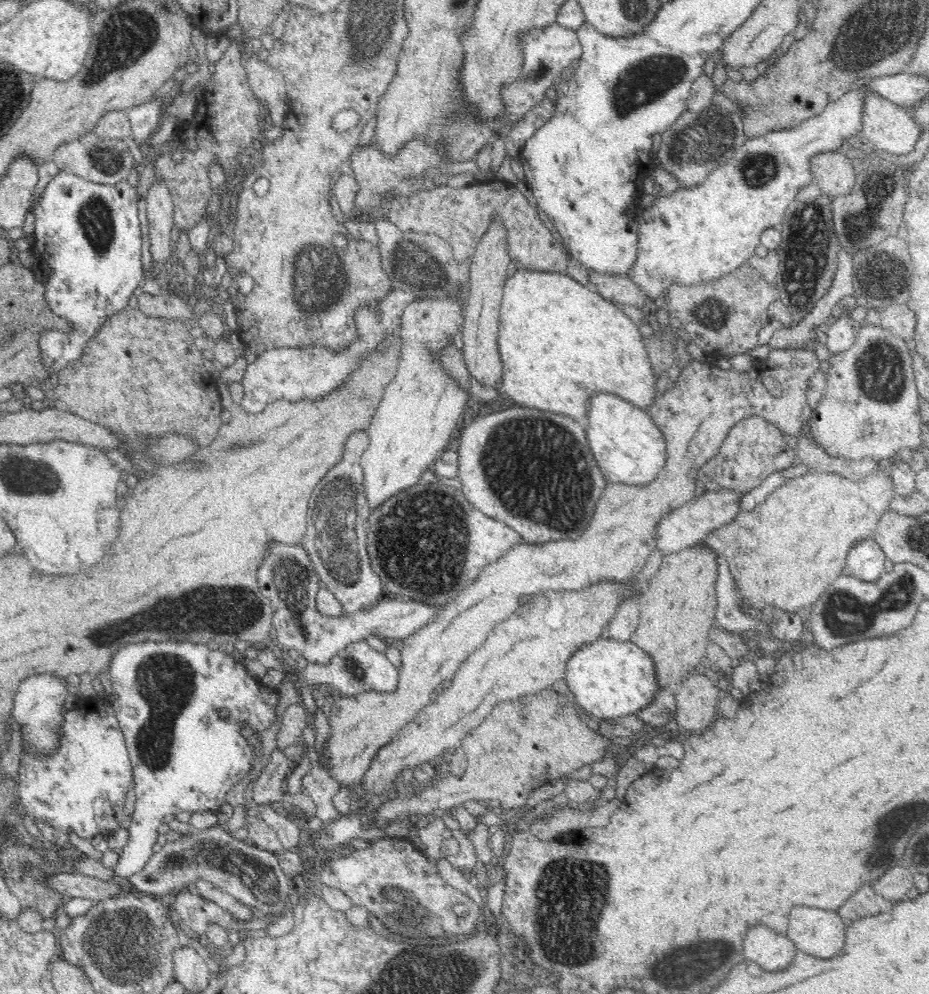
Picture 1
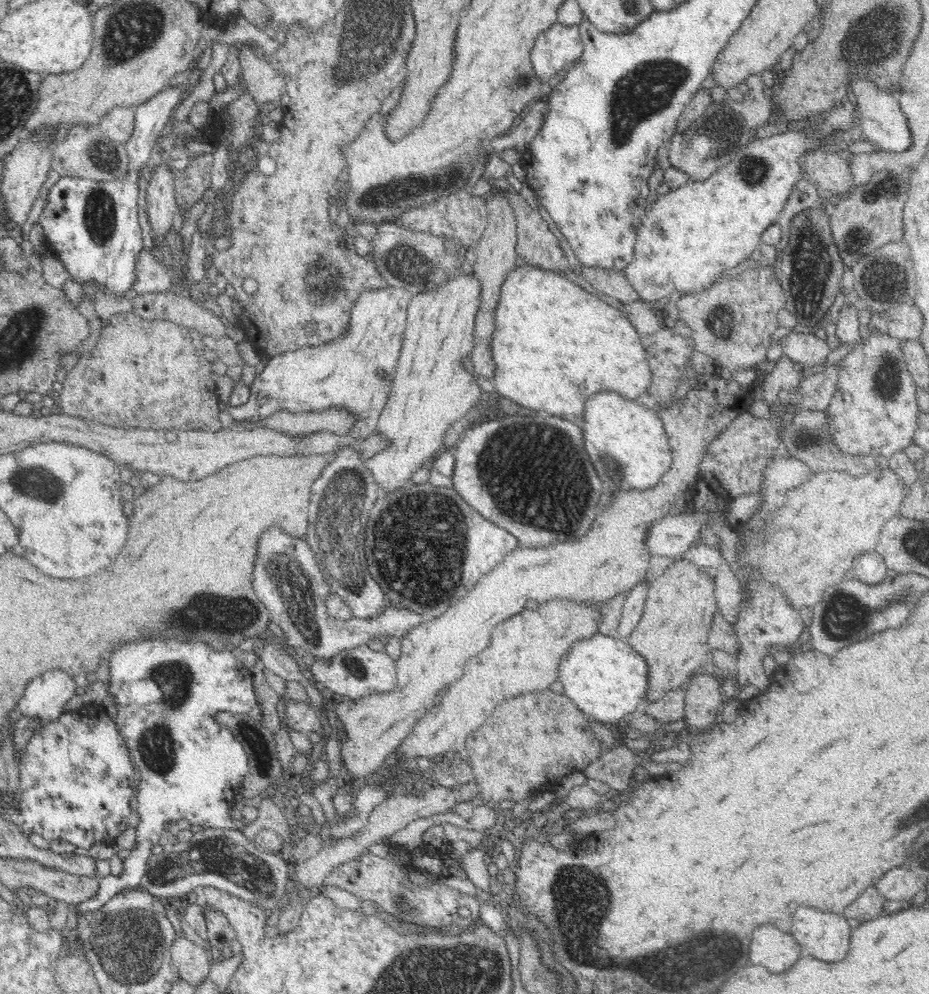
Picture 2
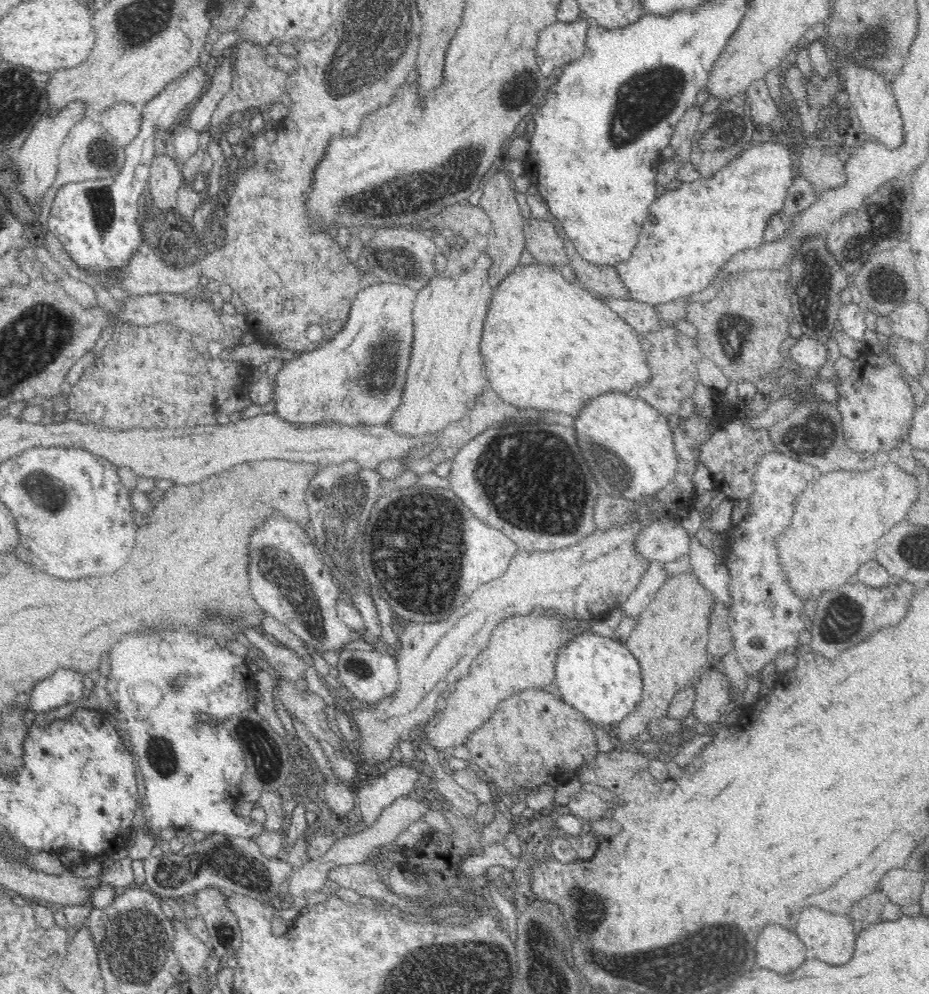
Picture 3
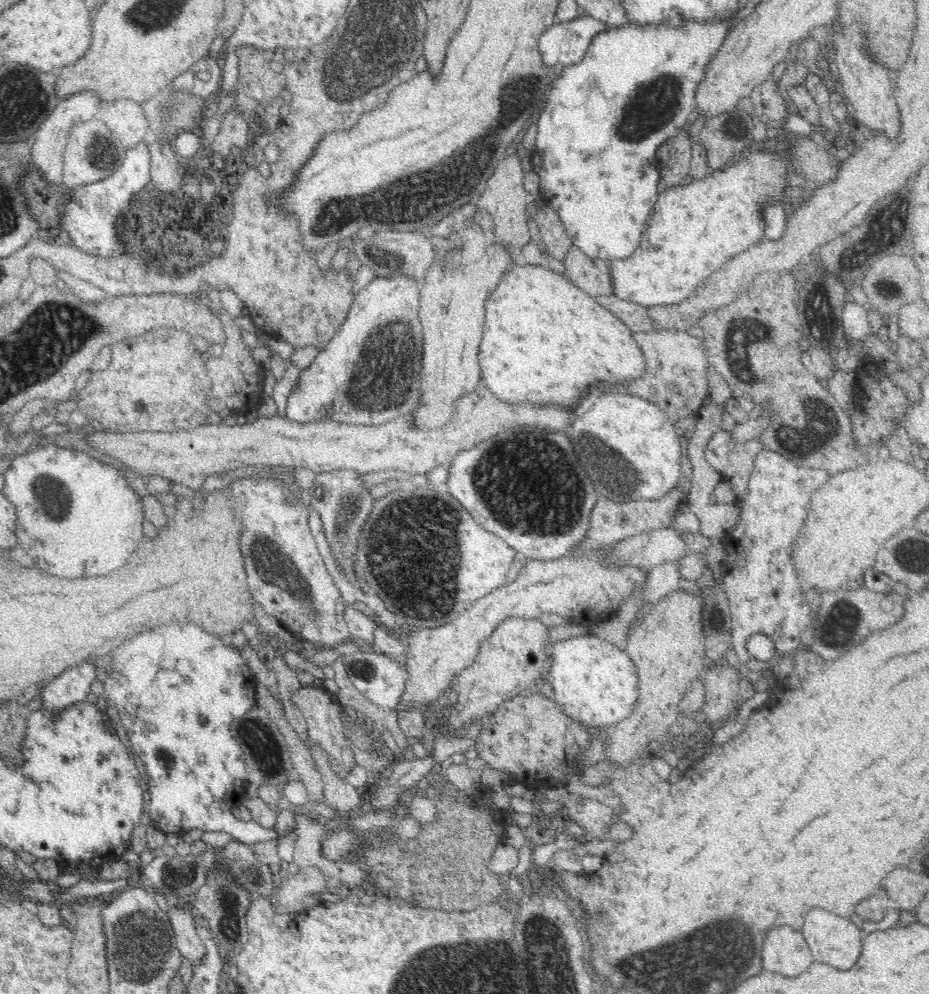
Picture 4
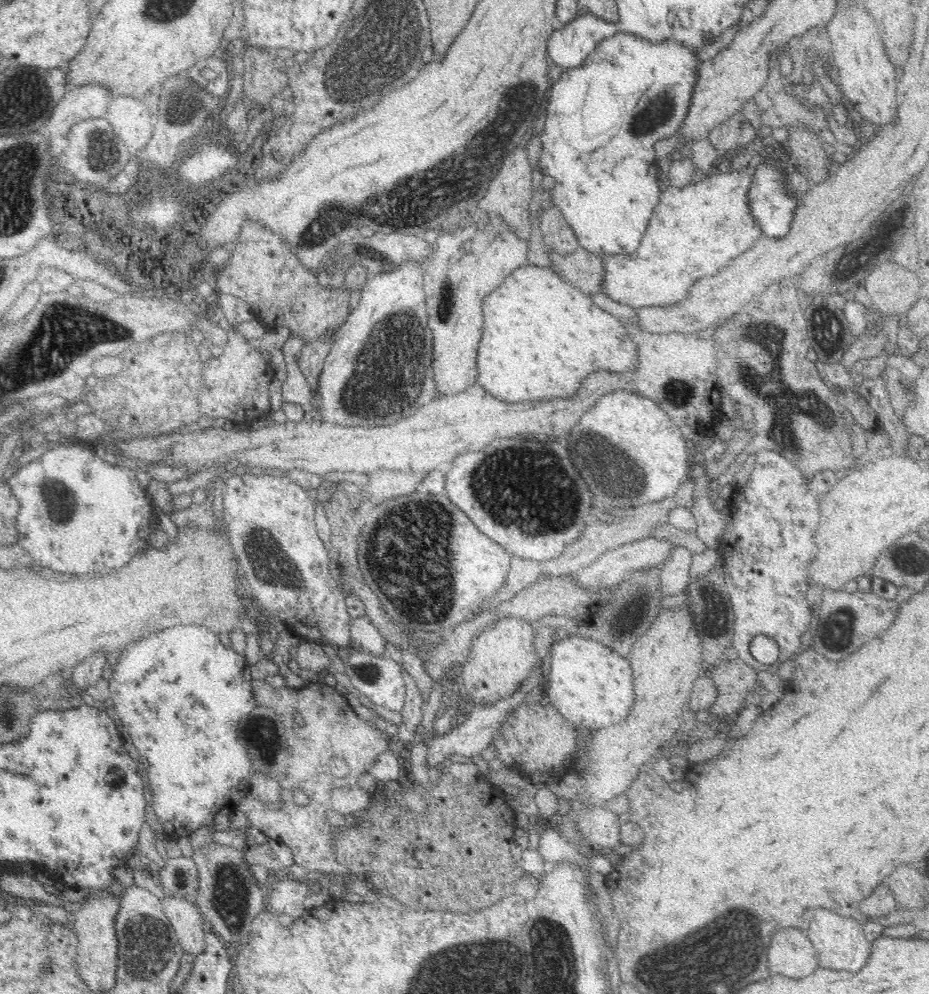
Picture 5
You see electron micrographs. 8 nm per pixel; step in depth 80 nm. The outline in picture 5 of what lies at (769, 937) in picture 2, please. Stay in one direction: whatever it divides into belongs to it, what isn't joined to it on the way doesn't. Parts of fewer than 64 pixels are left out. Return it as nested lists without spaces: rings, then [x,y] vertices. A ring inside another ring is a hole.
[[[778,930],[772,936],[772,944],[768,948],[768,964],[770,970],[790,976],[804,978],[810,976],[818,968],[818,958],[814,946],[806,938],[802,930]],[[802,964],[802,974],[800,974]]]

